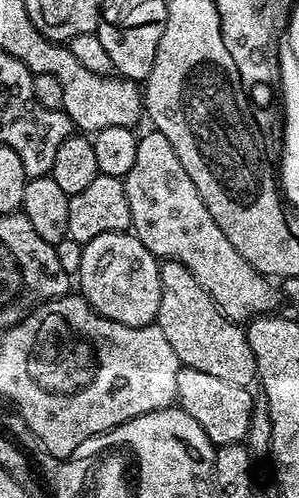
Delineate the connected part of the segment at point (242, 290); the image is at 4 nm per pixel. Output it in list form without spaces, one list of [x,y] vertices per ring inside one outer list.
[[[147,130],[139,136],[137,159],[129,174],[122,177],[125,186],[125,198],[129,198],[129,214],[131,215],[130,231],[160,261],[176,260],[197,278],[197,282],[213,298],[215,305],[229,319],[236,322],[250,322],[256,316],[271,314],[281,301],[270,279],[264,276],[237,250],[233,250],[233,242],[221,234],[221,226],[213,222],[213,214],[201,202],[201,194],[197,194],[197,186],[193,186],[193,178],[185,174],[185,166],[181,166],[181,158],[173,154],[173,146],[169,146],[169,138],[154,130]]]

